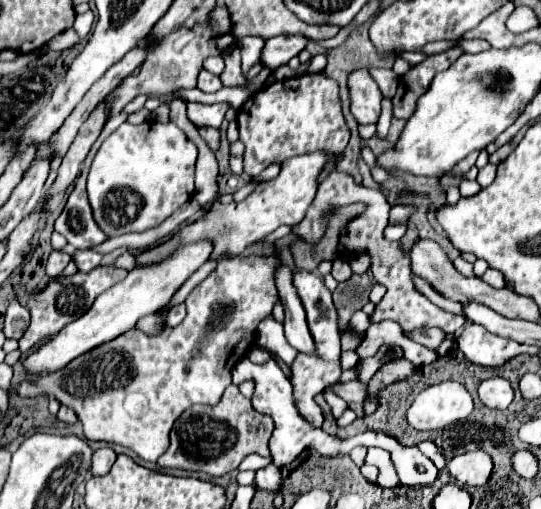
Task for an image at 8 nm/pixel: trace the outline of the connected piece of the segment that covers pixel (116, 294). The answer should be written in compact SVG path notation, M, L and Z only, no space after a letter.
M207 240L205 242L195 242L191 246L187 244L187 246L177 248L177 252L173 252L173 256L169 256L167 260L163 260L159 264L151 264L151 266L143 266L143 268L133 268L123 282L119 282L113 288L109 288L107 292L103 292L81 318L69 322L61 332L57 332L57 336L51 336L37 350L33 350L23 360L25 372L31 374L31 376L41 376L45 372L57 372L57 370L65 368L77 356L81 356L81 354L93 350L95 346L99 346L103 342L109 342L109 340L117 338L119 334L135 328L135 324L143 316L155 314L159 308L163 308L171 300L175 290L201 264L207 262L211 250L213 250L211 242L207 242Z

